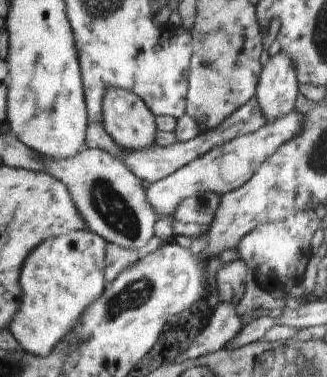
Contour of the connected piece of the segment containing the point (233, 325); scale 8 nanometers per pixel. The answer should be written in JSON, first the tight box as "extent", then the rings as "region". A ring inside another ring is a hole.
{"extent":[179,302,243,361],"region":[[[219,302],[216,306],[207,324],[200,331],[200,335],[197,335],[195,340],[187,347],[185,351],[181,351],[183,355],[179,357],[181,361],[185,359],[197,359],[201,355],[207,355],[214,351],[223,349],[227,343],[232,340],[239,330],[243,327],[243,318],[240,318],[236,312],[237,302]]]}

